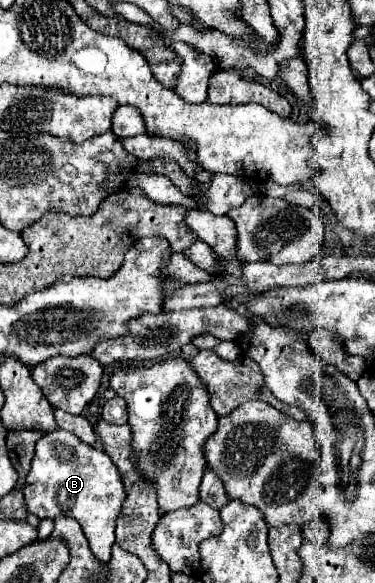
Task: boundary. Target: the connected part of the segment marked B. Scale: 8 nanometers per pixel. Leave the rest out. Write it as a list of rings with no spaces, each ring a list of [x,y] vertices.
[[[57,428],[45,434],[37,442],[23,496],[29,514],[39,518],[75,518],[87,536],[95,558],[103,564],[111,560],[111,546],[115,544],[115,522],[125,500],[125,488],[115,464],[105,452],[83,444],[67,430]]]

